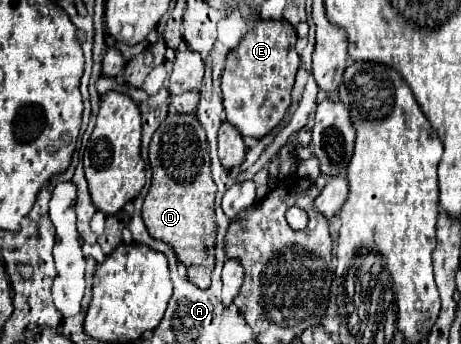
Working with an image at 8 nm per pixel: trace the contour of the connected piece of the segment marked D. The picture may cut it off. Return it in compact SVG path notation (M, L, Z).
M169 113L153 133L153 139L149 143L149 161L153 179L141 209L147 231L155 239L169 243L175 249L177 259L187 265L187 277L201 289L207 289L211 285L211 273L215 265L215 183L209 171L205 129L197 121L197 117L191 113Z

